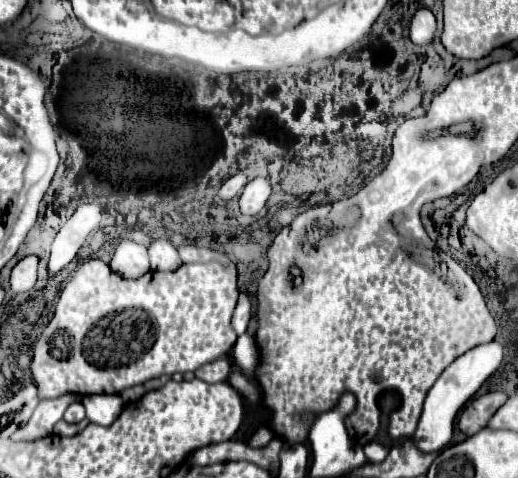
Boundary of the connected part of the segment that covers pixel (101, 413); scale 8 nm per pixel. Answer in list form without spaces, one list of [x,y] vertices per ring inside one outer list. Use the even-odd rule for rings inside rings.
[[[86,395],[82,399],[86,407],[86,417],[96,425],[112,425],[124,409],[124,401],[118,395]]]

